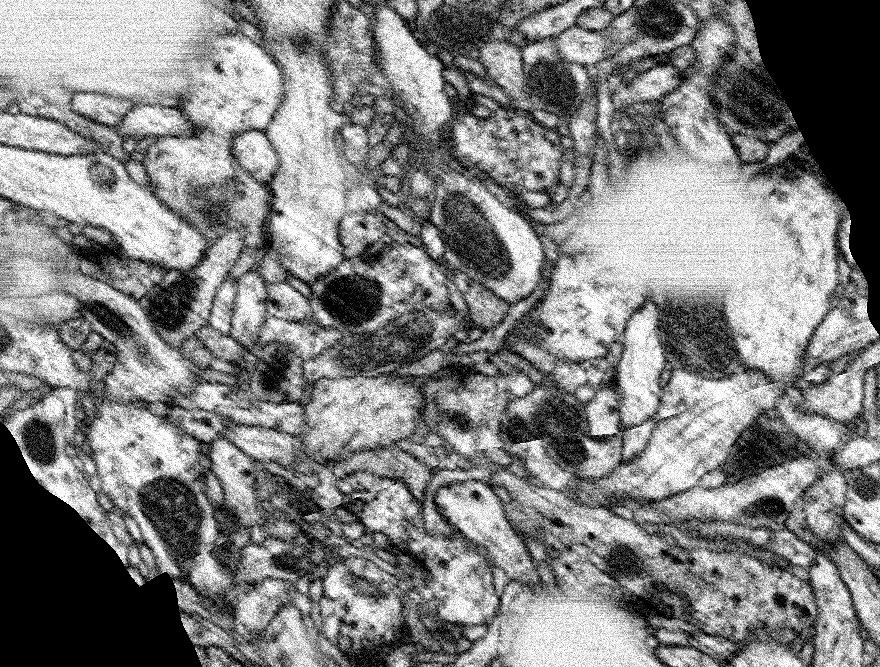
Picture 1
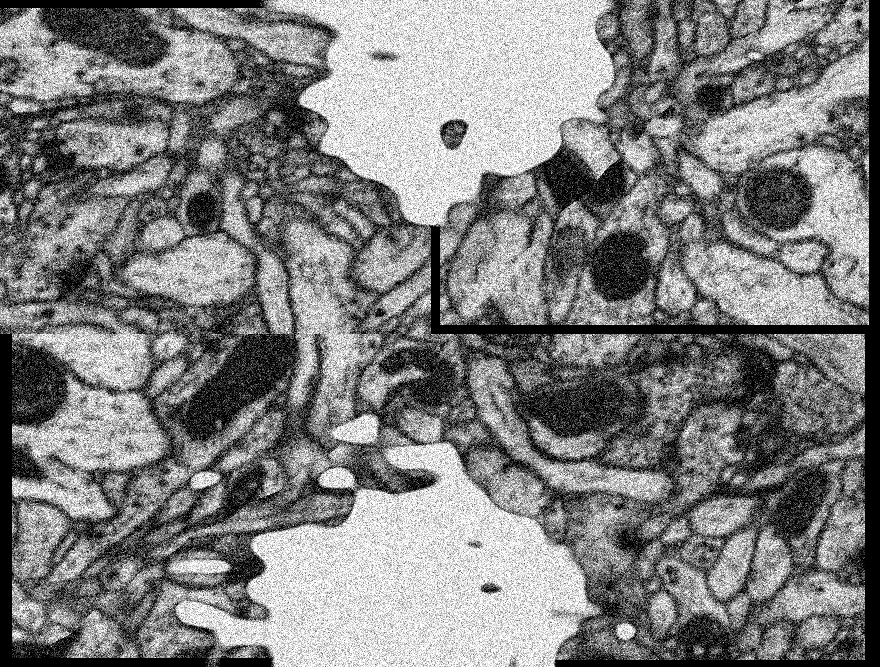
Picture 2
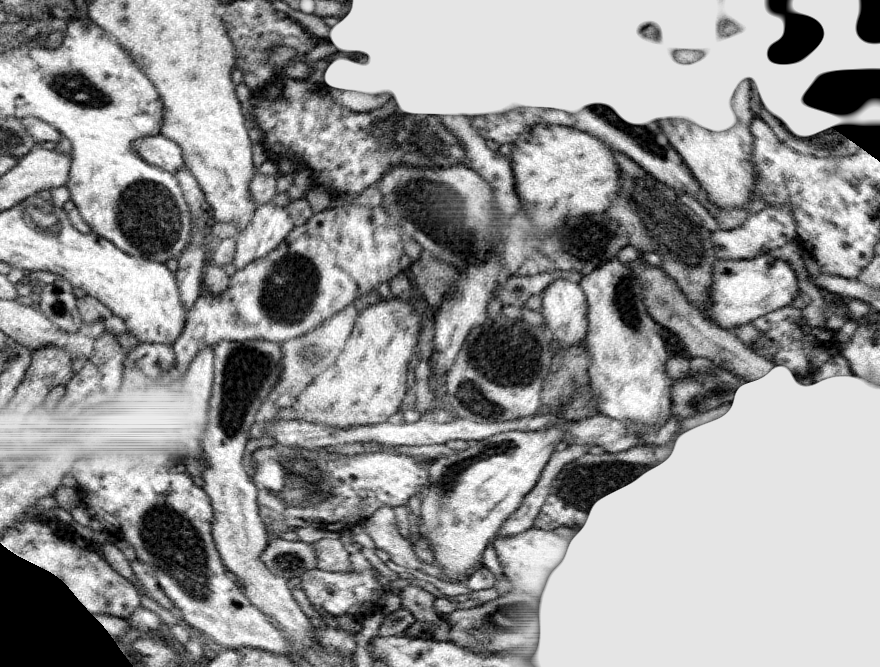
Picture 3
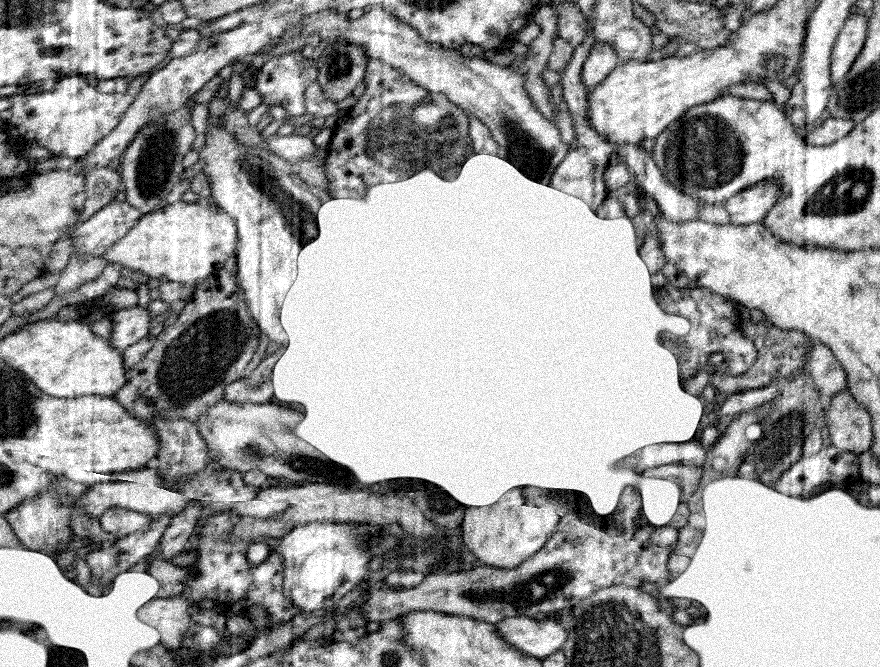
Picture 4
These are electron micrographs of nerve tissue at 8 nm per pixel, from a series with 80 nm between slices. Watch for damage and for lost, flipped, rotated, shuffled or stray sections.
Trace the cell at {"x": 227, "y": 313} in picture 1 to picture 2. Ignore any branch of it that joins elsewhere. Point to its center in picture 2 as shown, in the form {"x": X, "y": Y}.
{"x": 706, "y": 184}

